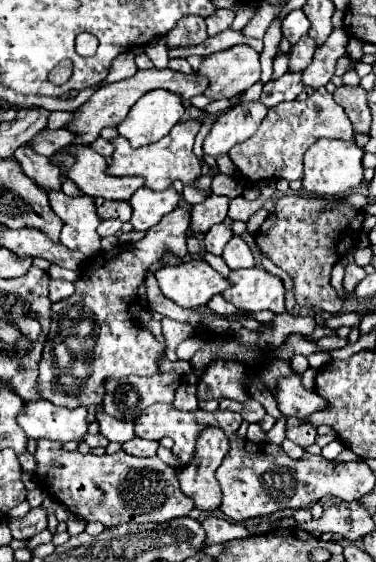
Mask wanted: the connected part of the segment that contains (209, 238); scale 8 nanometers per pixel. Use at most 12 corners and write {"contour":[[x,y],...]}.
{"contour":[[216,224],[206,232],[204,246],[208,252],[222,256],[230,242],[232,230]]}

